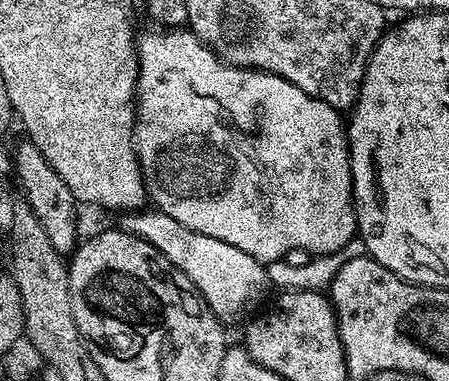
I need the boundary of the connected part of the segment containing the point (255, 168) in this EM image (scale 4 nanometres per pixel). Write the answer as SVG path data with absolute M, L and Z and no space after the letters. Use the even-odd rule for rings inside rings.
M183 27L167 30L152 30L139 37L138 55L140 69L136 79L136 157L144 175L144 185L148 191L147 199L152 200L159 211L170 214L174 222L190 226L198 234L207 234L218 238L218 242L230 242L238 250L246 250L250 258L267 266L276 260L291 257L291 252L308 252L312 256L321 256L342 250L346 242L357 235L356 207L352 205L352 171L348 153L348 134L346 120L337 109L326 102L298 90L286 78L269 72L260 72L257 68L239 68L221 60L207 44Z

